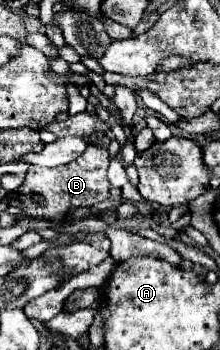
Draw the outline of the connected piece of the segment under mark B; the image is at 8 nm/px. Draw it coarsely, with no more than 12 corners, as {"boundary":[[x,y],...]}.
{"boundary":[[109,151],[29,167],[21,211],[61,225],[69,209],[109,197]]}

